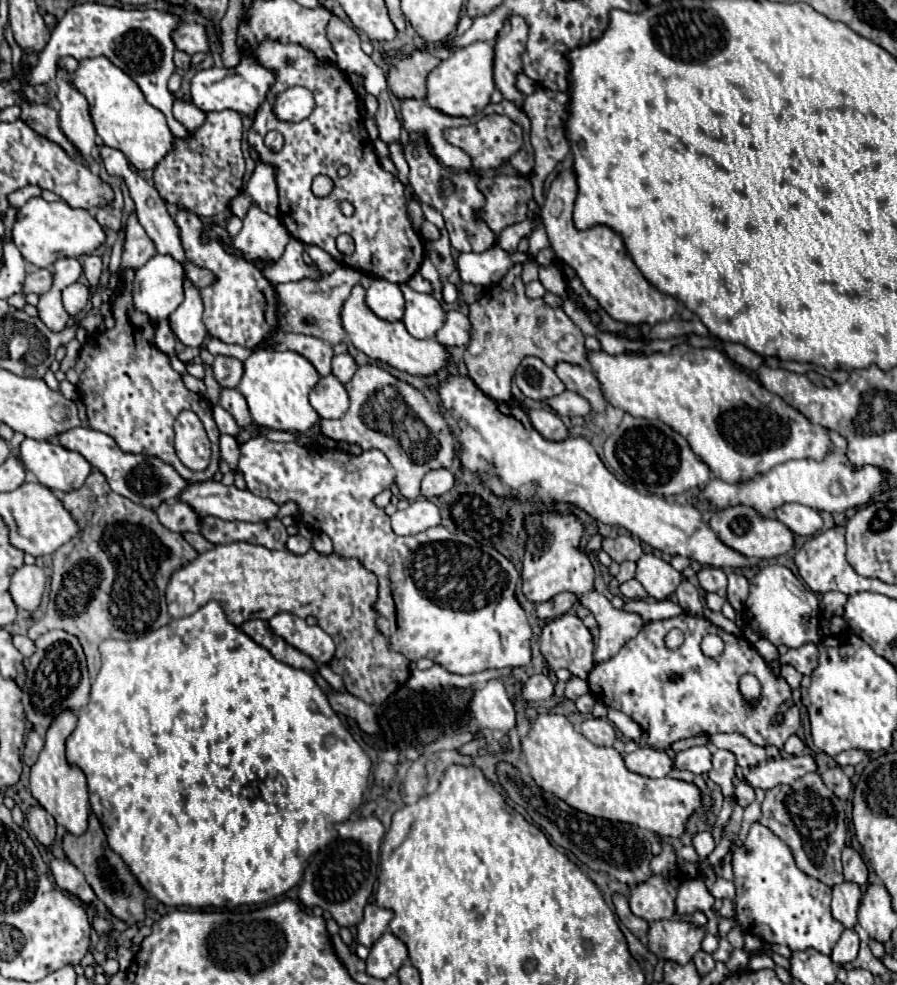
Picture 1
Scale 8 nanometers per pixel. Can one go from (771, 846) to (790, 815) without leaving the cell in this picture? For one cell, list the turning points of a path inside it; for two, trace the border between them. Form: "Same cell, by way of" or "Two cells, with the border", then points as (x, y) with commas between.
Two cells, with the border (758, 821), (789, 846), (799, 870), (802, 870), (811, 878), (819, 879), (819, 882), (823, 882), (823, 884), (830, 886), (832, 889)

